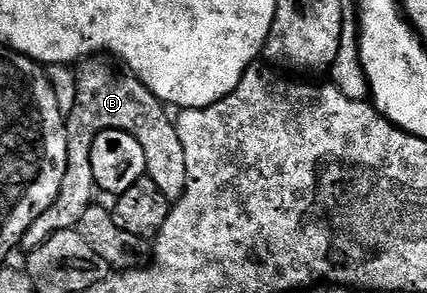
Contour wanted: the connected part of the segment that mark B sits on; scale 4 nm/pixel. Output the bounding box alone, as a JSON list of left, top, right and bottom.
[19,54,187,254]

